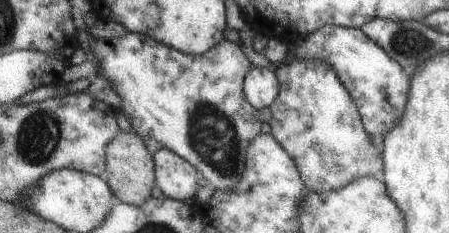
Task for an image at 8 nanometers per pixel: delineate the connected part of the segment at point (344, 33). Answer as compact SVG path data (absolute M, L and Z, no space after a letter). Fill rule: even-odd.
M324 25L307 37L298 37L291 41L296 59L323 59L333 65L339 81L343 83L362 117L363 129L371 137L379 134L385 137L394 125L401 121L405 105L409 101L411 77L409 70L404 69L393 57L385 53L377 43L369 40L360 28Z

